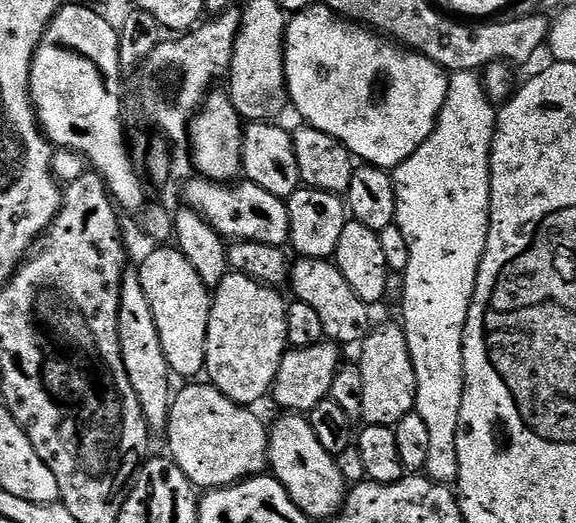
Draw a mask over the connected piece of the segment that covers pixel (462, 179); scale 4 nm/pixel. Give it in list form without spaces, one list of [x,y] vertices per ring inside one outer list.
[[[455,71],[449,76],[450,84],[444,101],[444,109],[440,109],[438,123],[434,132],[404,161],[399,167],[393,168],[394,188],[396,189],[396,226],[400,233],[404,233],[404,241],[408,241],[408,269],[404,272],[404,301],[400,308],[400,325],[408,337],[408,353],[412,353],[412,365],[416,369],[416,413],[424,417],[428,425],[428,434],[432,446],[428,452],[428,465],[425,474],[433,479],[435,483],[453,484],[458,478],[460,461],[456,455],[456,429],[460,421],[460,405],[464,397],[464,361],[462,360],[462,342],[464,341],[464,329],[468,321],[468,309],[476,289],[480,261],[486,252],[486,238],[490,228],[490,150],[494,144],[494,129],[496,126],[496,103],[490,99],[485,91],[483,76],[477,71]]]

